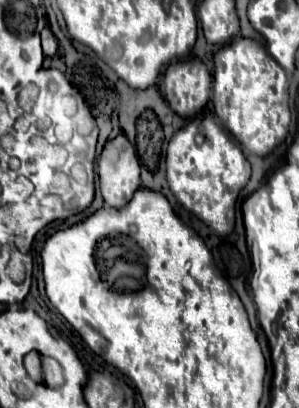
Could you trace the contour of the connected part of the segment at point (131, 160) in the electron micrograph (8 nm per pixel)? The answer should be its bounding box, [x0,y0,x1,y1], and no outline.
[98,132,140,208]

